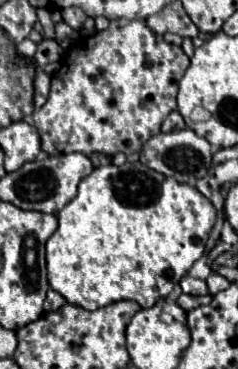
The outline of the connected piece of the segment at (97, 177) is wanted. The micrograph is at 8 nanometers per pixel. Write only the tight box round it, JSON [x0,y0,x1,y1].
[46,163,216,311]

